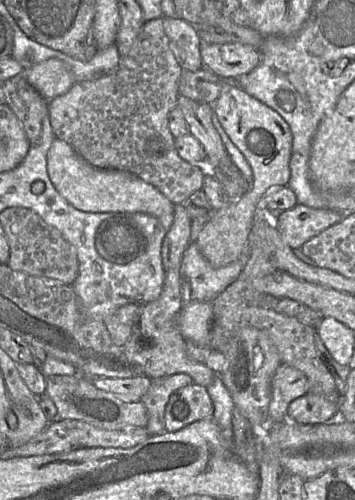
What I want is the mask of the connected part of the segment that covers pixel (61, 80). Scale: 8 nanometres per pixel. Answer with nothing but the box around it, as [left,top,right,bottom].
[20,58,76,102]

